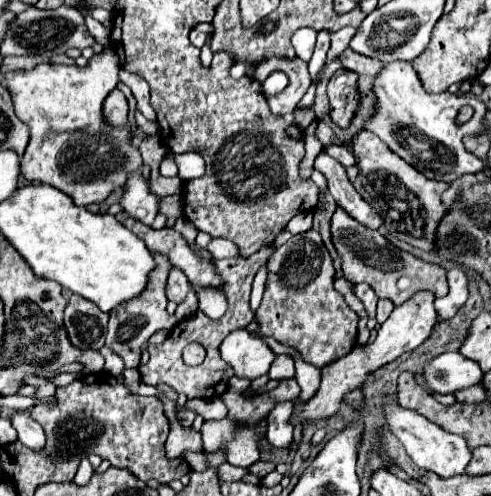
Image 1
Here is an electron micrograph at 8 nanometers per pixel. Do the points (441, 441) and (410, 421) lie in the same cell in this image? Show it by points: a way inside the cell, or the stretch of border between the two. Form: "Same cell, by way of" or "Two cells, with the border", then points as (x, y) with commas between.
Same cell, by way of (439, 438)

